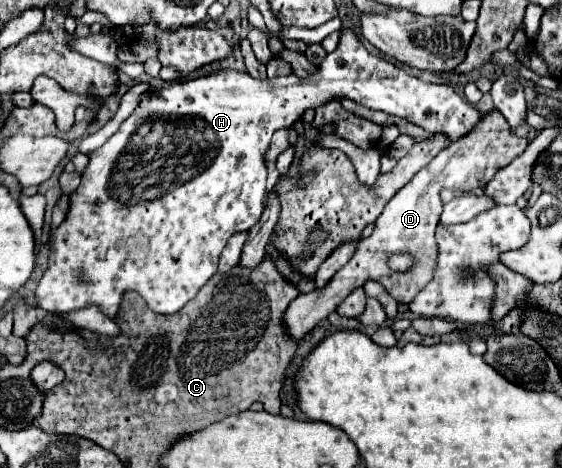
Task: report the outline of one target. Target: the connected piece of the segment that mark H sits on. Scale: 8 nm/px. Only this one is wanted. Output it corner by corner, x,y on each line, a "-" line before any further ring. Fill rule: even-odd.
353,29
341,31
337,49
323,59
317,73
305,79
287,75
259,81
247,71
219,69
199,79
157,87
153,93
145,91
137,109
122,123
118,133
103,147
89,153
89,165
81,175
81,185
71,195
69,215
55,231
55,253
49,257
49,269
35,291
39,307
49,313
67,313
95,303
113,319
123,293
137,291
155,313
177,313
217,271
219,255
229,237
237,231
251,229
259,221
267,199
265,153
271,145
273,131
291,127
309,107
317,109
343,97
363,107
403,117
429,133
441,131
451,141
467,135
483,117
451,85
425,83
371,55
-
151,117
169,117
169,131
157,131
157,143
153,141
155,131
147,139
137,137
139,127

